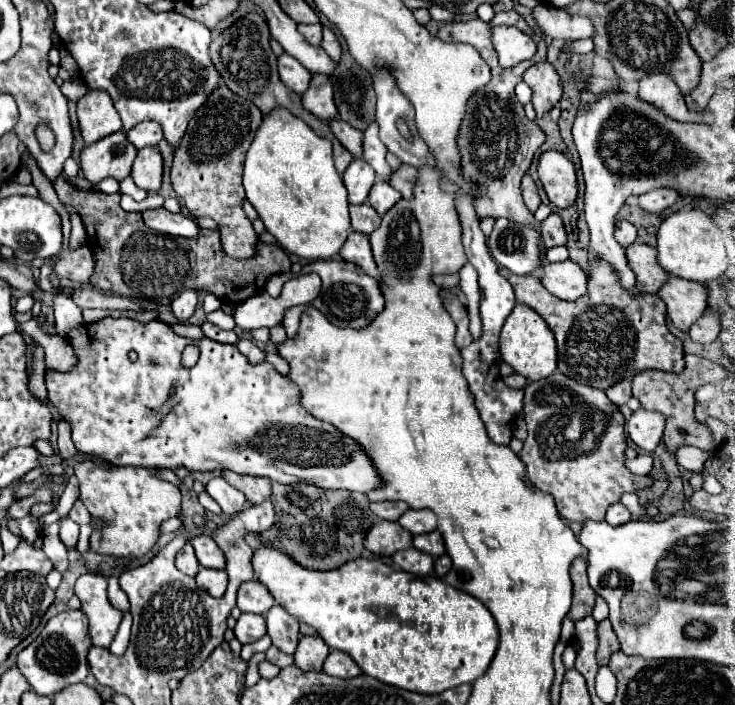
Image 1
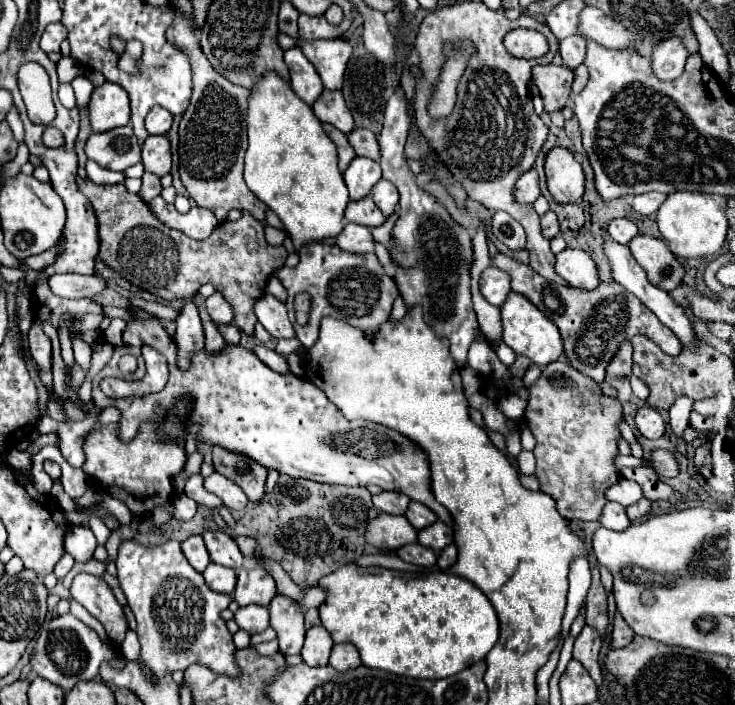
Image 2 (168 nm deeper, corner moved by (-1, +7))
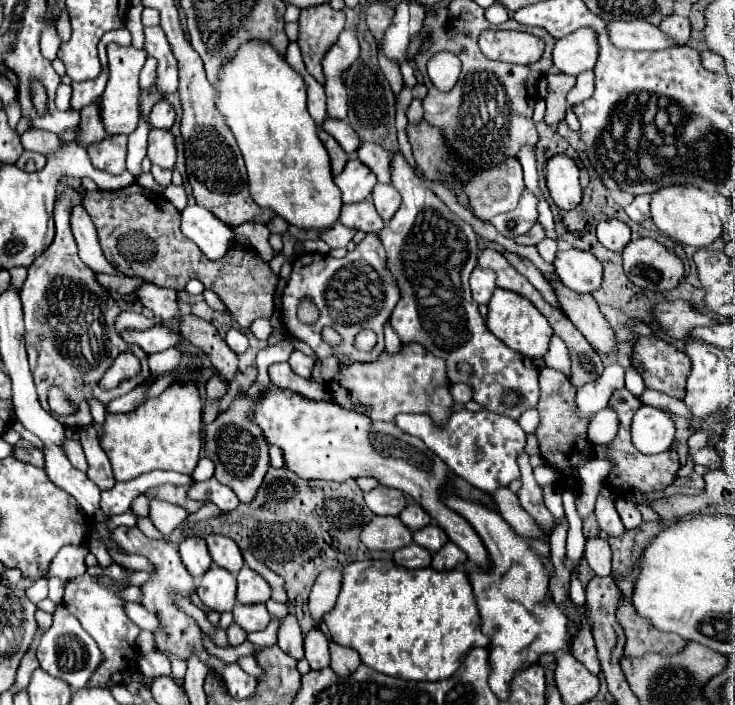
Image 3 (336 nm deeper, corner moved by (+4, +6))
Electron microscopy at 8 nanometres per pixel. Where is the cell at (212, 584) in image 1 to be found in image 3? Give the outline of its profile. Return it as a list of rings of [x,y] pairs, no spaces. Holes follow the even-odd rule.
[[[213,565],[199,581],[197,595],[213,611],[231,611],[235,605],[235,575]]]

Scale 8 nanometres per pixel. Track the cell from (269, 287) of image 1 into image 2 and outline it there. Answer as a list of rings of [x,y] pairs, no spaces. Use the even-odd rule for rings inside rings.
[[[312,242],[302,246],[298,266],[284,266],[276,272],[276,276],[288,290],[286,308],[290,314],[290,322],[296,330],[296,338],[306,348],[316,344],[320,320],[324,316],[348,322],[350,326],[360,328],[366,334],[366,338],[372,338],[374,332],[388,320],[392,304],[398,298],[398,288],[394,280],[384,272],[376,254],[352,254],[326,242]],[[300,292],[308,292],[312,296],[312,312],[310,322],[306,326],[300,326],[294,318],[294,296]]]

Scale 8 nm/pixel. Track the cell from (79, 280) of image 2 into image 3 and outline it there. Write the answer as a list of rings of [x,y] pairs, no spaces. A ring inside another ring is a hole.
[[[97,273],[95,275],[95,281],[105,289],[105,291],[115,291],[115,293],[131,293],[137,285],[141,285],[143,281],[139,277],[117,277],[117,275],[103,275],[103,273]]]

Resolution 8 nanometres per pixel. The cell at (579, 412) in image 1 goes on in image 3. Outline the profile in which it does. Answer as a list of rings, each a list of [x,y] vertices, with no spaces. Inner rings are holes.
[[[545,367],[539,373],[539,387],[541,387],[541,397],[537,403],[537,411],[539,411],[541,421],[539,421],[539,427],[535,429],[535,437],[539,439],[541,457],[553,471],[559,473],[561,487],[565,491],[577,493],[581,487],[579,467],[593,459],[593,445],[587,437],[587,427],[591,419],[579,419],[579,413],[575,411],[577,409],[575,387],[557,369]]]

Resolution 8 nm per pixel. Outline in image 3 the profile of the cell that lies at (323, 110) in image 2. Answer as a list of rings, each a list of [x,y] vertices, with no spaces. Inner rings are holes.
[[[327,117],[325,123],[321,125],[321,129],[327,131],[329,135],[333,135],[347,153],[355,153],[359,143],[361,143],[359,137],[355,135],[355,131],[343,119],[331,119],[331,117]]]

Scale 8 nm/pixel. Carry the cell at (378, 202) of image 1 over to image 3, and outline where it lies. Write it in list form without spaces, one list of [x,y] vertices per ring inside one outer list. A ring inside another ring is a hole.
[[[377,183],[373,193],[371,193],[371,201],[373,201],[377,213],[387,223],[395,215],[395,211],[399,209],[401,195],[399,195],[399,191],[393,185],[389,185],[389,183]]]

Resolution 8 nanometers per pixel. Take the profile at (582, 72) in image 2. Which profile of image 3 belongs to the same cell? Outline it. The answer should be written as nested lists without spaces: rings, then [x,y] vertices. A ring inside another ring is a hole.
[[[588,70],[583,75],[577,75],[577,83],[569,91],[567,101],[569,101],[569,105],[575,105],[575,103],[589,99],[591,95],[593,95],[593,70]]]

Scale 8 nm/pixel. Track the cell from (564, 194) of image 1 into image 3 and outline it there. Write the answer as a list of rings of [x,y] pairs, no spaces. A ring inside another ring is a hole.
[[[553,155],[547,161],[545,175],[549,193],[561,209],[573,209],[581,203],[581,185],[579,185],[579,167],[567,155]]]

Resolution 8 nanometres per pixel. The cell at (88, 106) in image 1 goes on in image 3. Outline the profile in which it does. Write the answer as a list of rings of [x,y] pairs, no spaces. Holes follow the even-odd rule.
[[[109,43],[107,55],[109,55],[111,75],[103,95],[99,97],[99,115],[109,135],[117,135],[117,133],[129,135],[137,127],[137,119],[139,119],[139,71],[147,59],[147,53],[143,49],[135,49],[133,45],[121,47]]]

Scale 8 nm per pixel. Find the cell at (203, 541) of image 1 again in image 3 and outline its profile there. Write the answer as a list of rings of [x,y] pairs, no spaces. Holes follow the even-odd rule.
[[[207,535],[205,541],[207,541],[213,563],[217,563],[219,567],[237,575],[239,569],[243,567],[243,557],[241,557],[241,551],[235,545],[235,541],[225,535]]]

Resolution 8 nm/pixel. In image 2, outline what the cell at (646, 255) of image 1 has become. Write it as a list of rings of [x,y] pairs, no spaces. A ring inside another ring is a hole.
[[[638,234],[628,248],[654,286],[666,292],[680,286],[686,270],[660,238]]]

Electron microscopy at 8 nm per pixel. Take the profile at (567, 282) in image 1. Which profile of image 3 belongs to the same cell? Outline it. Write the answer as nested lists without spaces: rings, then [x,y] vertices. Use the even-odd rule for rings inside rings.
[[[575,247],[567,251],[557,251],[553,267],[559,279],[577,293],[593,293],[601,285],[603,267],[595,259],[595,255],[587,251]]]

